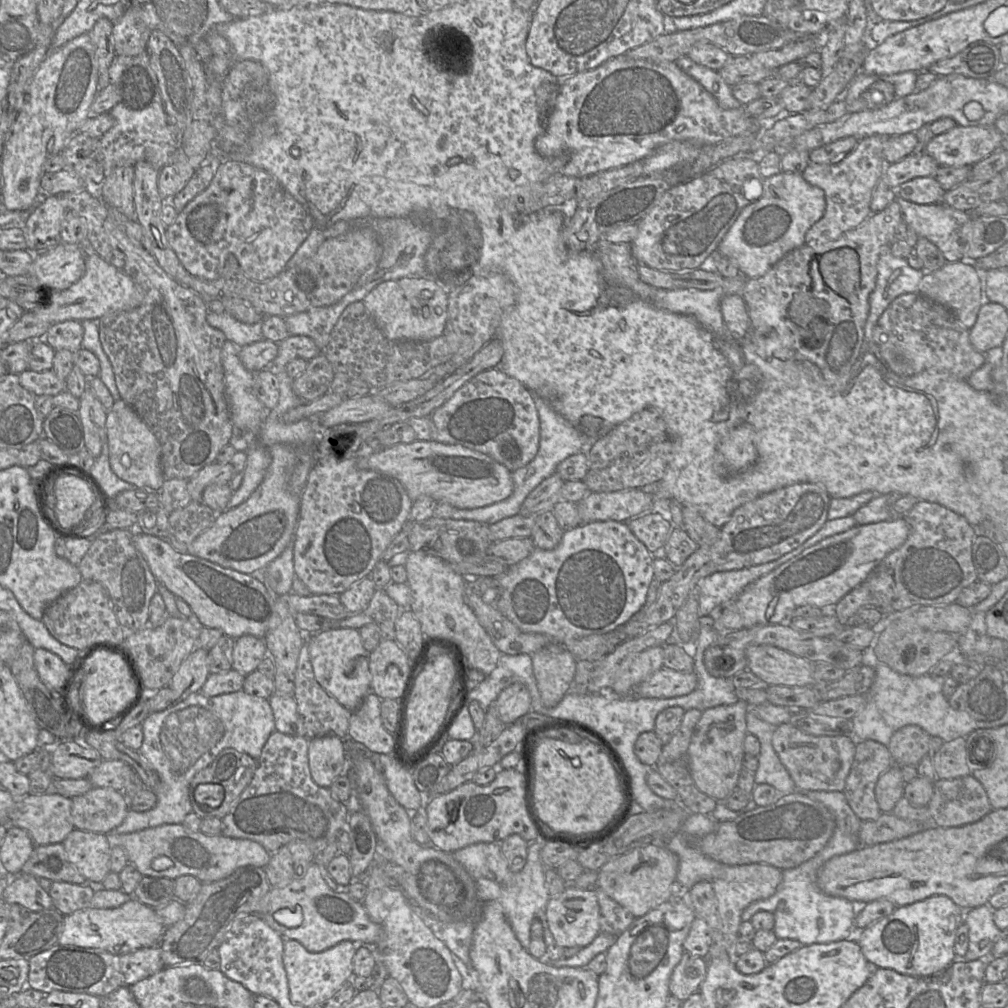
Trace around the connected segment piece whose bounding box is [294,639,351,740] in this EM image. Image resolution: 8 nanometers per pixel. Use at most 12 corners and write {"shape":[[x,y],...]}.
{"shape":[[305,640],[294,699],[305,737],[348,738],[351,712],[317,682]]}

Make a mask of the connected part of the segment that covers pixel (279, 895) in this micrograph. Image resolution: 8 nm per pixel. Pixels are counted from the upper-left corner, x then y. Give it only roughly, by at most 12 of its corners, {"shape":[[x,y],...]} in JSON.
{"shape":[[312,863],[267,895],[263,920],[317,953],[343,940],[373,955],[368,978],[388,977],[381,927],[362,902],[333,891]]}

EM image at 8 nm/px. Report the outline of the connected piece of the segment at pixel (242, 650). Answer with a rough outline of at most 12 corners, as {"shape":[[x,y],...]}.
{"shape":[[264,638],[234,641],[232,669],[247,676],[266,655]]}

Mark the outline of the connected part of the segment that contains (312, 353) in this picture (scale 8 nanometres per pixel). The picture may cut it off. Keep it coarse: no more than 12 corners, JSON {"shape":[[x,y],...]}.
{"shape":[[289,335],[277,344],[267,368],[285,368],[295,358],[308,362],[321,352],[310,337]]}

